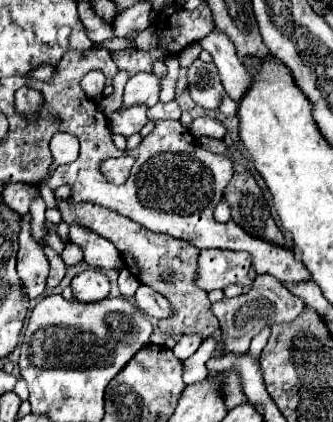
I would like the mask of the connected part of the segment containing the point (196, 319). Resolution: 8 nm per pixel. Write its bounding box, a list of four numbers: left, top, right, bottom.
[57,200,219,338]

